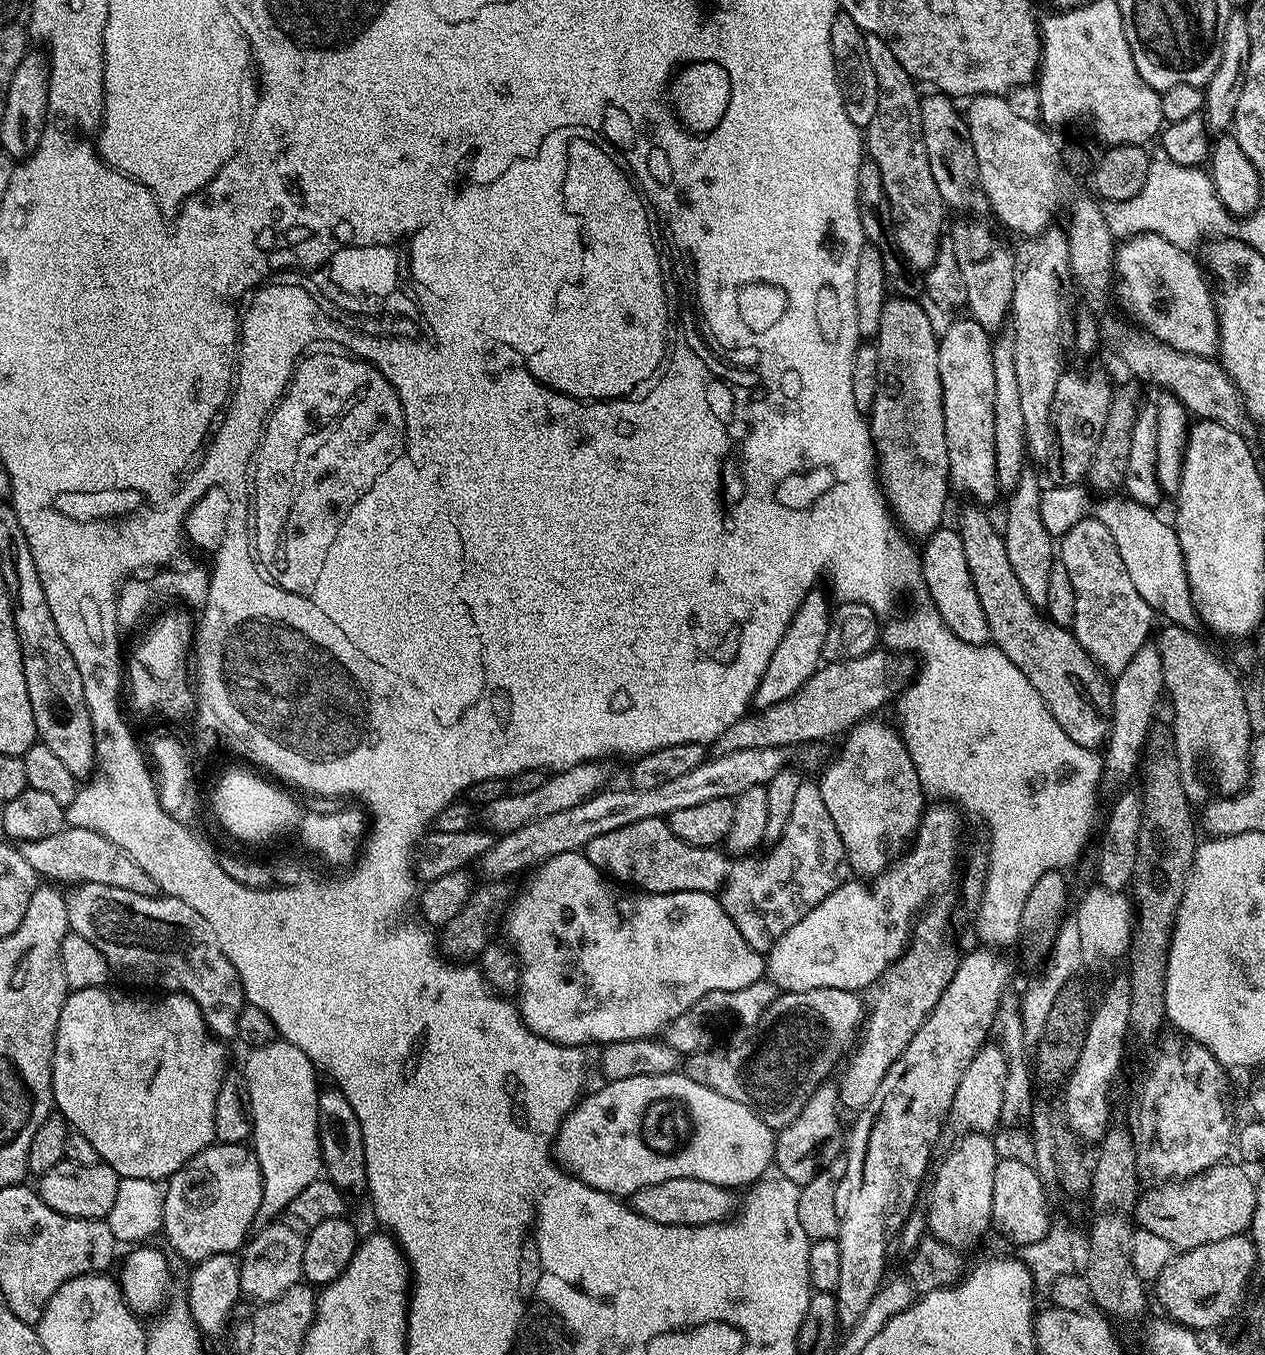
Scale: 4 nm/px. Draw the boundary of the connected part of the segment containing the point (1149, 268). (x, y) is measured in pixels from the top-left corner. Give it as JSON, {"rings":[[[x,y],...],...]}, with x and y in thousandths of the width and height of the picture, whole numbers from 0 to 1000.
{"rings":[[[907,171],[902,174],[892,174],[882,184],[882,188],[881,190],[881,215],[881,218],[882,215],[885,218],[887,224],[892,224],[892,229],[895,230],[896,235],[901,238],[899,240],[900,240],[904,244],[907,245],[908,248],[914,249],[914,250],[918,251],[919,253],[923,254],[926,257],[931,258],[932,260],[937,260],[939,263],[958,264],[962,262],[964,256],[964,241],[963,241],[963,235],[961,234],[961,223],[959,213],[953,206],[953,201],[950,197],[949,193],[948,195],[942,188],[943,187],[942,185],[928,182],[928,179],[922,179],[922,176],[919,176],[911,171]]]}

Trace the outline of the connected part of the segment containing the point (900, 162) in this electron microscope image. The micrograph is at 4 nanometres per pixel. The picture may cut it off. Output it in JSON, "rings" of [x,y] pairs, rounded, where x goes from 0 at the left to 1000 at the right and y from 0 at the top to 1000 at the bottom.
{"rings":[[[685,26],[685,41],[688,43],[688,49],[691,49],[691,58],[694,58],[694,81],[691,81],[691,87],[685,96],[685,115],[694,123],[694,128],[697,128],[697,137],[700,137],[700,143],[705,153],[705,164],[708,166],[708,178],[716,187],[716,190],[723,198],[732,199],[738,193],[743,184],[743,178],[746,168],[746,156],[748,151],[745,143],[742,143],[742,137],[738,137],[738,131],[735,129],[735,120],[732,120],[732,108],[729,105],[727,95],[727,72],[725,60],[707,43],[704,34],[697,31],[697,28]]]}

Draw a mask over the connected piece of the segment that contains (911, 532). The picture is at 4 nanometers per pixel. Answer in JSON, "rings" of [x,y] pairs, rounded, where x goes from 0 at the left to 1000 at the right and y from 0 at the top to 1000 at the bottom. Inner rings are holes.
{"rings":[[[708,217],[697,226],[697,235],[694,238],[691,253],[694,258],[694,288],[688,305],[688,315],[689,328],[692,331],[694,357],[708,386],[719,396],[733,397],[744,389],[745,384],[743,383],[746,381],[751,364],[751,338],[748,335],[748,314],[745,306],[745,279],[742,276],[743,252],[728,222]]]}

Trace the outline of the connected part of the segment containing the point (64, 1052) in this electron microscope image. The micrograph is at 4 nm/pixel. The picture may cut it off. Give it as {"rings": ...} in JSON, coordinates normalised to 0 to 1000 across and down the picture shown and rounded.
{"rings":[[[83,728],[57,732],[49,742],[41,782],[41,814],[43,820],[53,827],[55,833],[67,838],[71,846],[74,846],[77,854],[87,860],[93,867],[100,870],[112,869],[130,872],[142,862],[147,861],[153,852],[163,849],[171,841],[169,813],[172,813],[174,799],[179,793],[177,787],[180,785],[180,779],[177,777],[178,771],[168,765],[161,754],[160,745],[146,732],[126,734],[124,738],[119,738],[117,735],[100,735],[98,732],[88,732],[87,730]]]}

